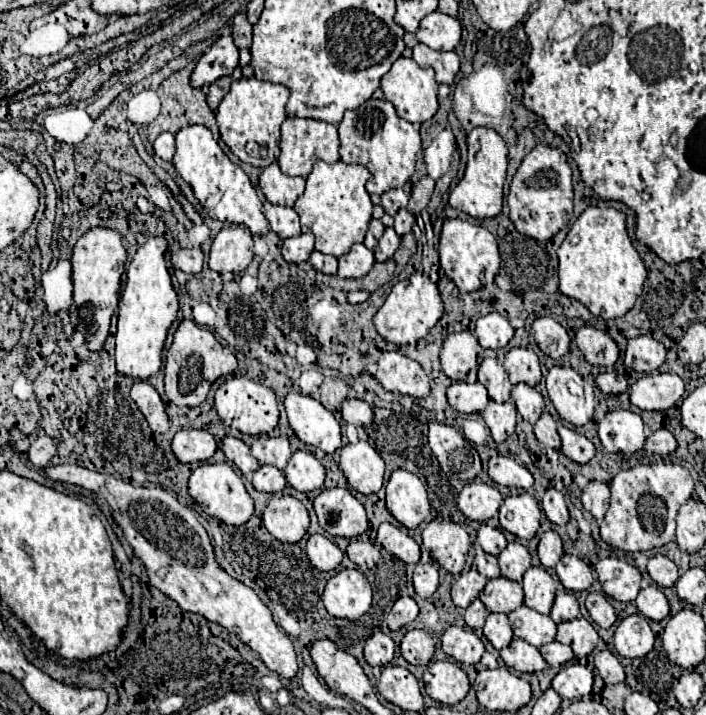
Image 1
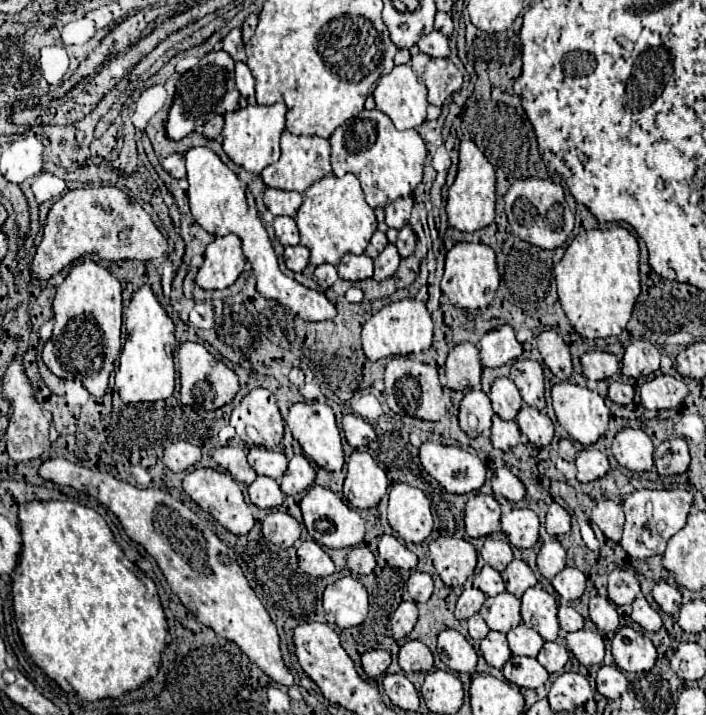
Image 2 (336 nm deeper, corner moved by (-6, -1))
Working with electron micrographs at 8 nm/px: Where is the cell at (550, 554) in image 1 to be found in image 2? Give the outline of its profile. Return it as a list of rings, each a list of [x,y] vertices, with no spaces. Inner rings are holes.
[[[548,539],[542,543],[542,549],[538,553],[538,569],[540,573],[552,581],[562,569],[566,567],[566,551],[556,539]]]

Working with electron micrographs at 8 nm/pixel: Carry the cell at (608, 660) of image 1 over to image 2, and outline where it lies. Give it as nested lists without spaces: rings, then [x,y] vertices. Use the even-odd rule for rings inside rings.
[[[602,665],[596,677],[596,687],[606,699],[618,699],[628,689],[628,679],[616,665]]]

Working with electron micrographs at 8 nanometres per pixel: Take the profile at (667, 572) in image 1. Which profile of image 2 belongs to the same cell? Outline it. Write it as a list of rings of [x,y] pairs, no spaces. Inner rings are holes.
[[[660,579],[660,581],[654,583],[652,597],[660,605],[660,609],[666,611],[666,613],[670,613],[670,615],[676,615],[678,609],[680,609],[680,603],[682,603],[682,595],[680,595],[678,587],[674,583],[664,581],[664,579]]]

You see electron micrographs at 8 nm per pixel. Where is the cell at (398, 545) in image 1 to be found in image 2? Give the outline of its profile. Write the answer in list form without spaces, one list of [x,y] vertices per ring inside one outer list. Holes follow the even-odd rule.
[[[382,535],[380,543],[378,543],[378,555],[382,559],[386,559],[386,563],[390,567],[396,567],[396,569],[404,569],[404,571],[410,571],[416,567],[418,563],[418,557],[416,553],[412,553],[400,539],[396,539],[394,535]]]

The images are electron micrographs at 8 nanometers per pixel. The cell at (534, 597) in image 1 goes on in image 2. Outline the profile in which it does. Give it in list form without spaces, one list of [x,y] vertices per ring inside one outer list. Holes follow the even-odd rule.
[[[530,587],[522,595],[522,615],[524,623],[532,629],[536,629],[544,641],[556,641],[560,635],[558,625],[558,603],[556,599],[544,591],[542,587]]]

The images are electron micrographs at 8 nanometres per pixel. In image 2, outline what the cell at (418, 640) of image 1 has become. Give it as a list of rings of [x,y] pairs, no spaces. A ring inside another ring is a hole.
[[[406,641],[400,647],[400,667],[410,673],[410,671],[430,671],[434,665],[434,657],[430,653],[430,649],[422,643],[422,641]]]

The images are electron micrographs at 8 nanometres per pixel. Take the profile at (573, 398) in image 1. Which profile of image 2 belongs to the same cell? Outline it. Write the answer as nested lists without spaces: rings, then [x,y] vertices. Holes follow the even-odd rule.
[[[562,381],[552,387],[552,405],[558,423],[586,447],[596,443],[608,427],[610,411],[604,399],[588,387]]]

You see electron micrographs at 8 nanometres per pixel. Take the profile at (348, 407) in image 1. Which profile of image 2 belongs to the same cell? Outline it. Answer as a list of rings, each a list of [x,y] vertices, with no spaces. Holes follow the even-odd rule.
[[[348,413],[342,419],[342,429],[344,429],[346,441],[356,449],[364,447],[364,445],[368,445],[376,439],[376,433],[374,433],[372,425],[366,419],[362,419],[358,415],[352,415],[352,413]]]

